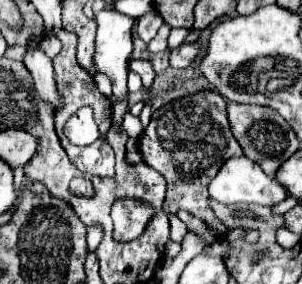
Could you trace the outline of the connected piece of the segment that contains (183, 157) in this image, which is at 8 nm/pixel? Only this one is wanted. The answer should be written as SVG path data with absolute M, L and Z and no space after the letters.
M201 90L157 108L143 136L139 138L139 150L143 162L155 168L167 180L167 196L163 210L167 214L185 208L193 216L201 218L211 230L223 234L227 228L215 218L207 200L207 186L217 170L233 156L243 154L239 142L233 138L227 120L227 102L219 92Z

